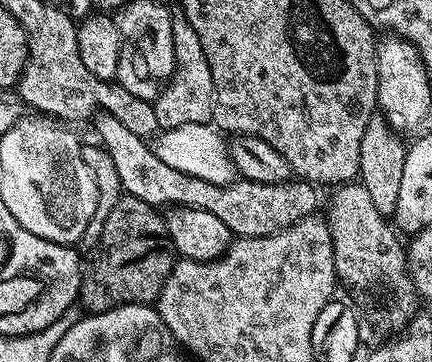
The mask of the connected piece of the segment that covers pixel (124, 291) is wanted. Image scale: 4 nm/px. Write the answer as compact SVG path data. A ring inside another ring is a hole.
M123 194L121 200L110 206L104 213L106 215L101 223L101 240L97 243L97 252L94 253L90 263L88 260L84 264L81 273L80 306L86 312L98 315L132 303L156 304L175 262L175 252L162 212L147 201L139 201L139 197Z

